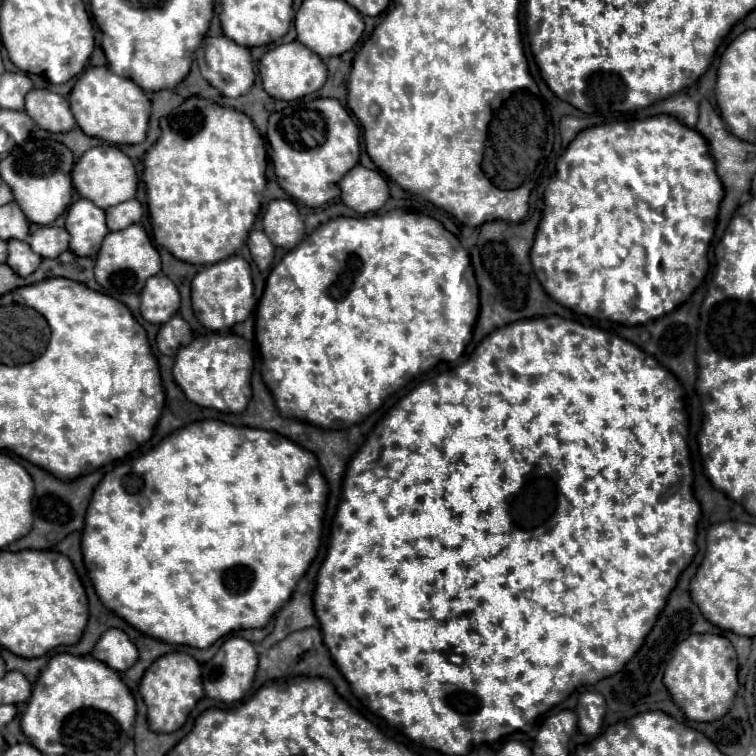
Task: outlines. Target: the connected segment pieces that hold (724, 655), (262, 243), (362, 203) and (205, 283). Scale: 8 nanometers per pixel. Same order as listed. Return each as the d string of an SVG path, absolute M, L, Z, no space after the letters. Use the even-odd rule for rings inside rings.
M716 633L690 635L676 647L676 653L664 673L664 685L668 687L674 703L686 713L688 719L714 721L720 719L734 701L734 695L738 691L736 671L736 651L726 637Z
M250 231L248 237L248 247L252 253L254 263L258 265L260 271L268 269L274 261L274 245L268 241L268 237L262 231Z
M356 165L340 181L342 201L356 213L374 213L390 197L388 183L378 171Z
M232 255L220 263L204 267L192 279L192 307L194 307L196 319L212 331L232 329L232 325L246 321L256 307L252 273L250 273L248 261L238 255Z

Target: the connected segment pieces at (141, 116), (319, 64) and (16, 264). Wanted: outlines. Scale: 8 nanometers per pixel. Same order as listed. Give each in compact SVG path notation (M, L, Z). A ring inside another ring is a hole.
M88 67L72 87L68 101L80 129L90 137L114 145L134 145L146 139L150 99L132 79L120 77L108 67Z
M298 41L278 45L266 51L264 57L260 59L258 71L264 91L270 97L282 101L294 101L318 91L326 83L326 73L328 73L324 61L316 57L316 53L312 53L306 45L300 45Z
M12 239L8 241L8 261L6 263L14 269L16 275L28 277L42 263L42 257L38 253L32 253L32 247L26 241Z

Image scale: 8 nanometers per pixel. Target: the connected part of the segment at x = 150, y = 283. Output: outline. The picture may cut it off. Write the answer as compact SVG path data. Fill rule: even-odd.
M166 275L150 277L140 293L142 317L150 323L166 323L180 309L180 293Z

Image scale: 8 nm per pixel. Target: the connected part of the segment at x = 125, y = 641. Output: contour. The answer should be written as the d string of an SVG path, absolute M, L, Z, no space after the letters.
M108 629L92 649L92 657L124 673L138 661L138 649L122 629Z

